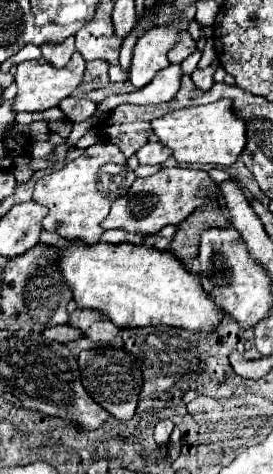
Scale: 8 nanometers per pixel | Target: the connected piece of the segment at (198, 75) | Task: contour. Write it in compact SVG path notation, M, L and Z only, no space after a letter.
M209 65L209 67L205 67L205 69L195 69L193 71L193 75L191 75L191 79L195 81L195 85L199 87L199 89L203 89L203 91L207 91L215 81L213 81L213 75L215 75L215 65Z

